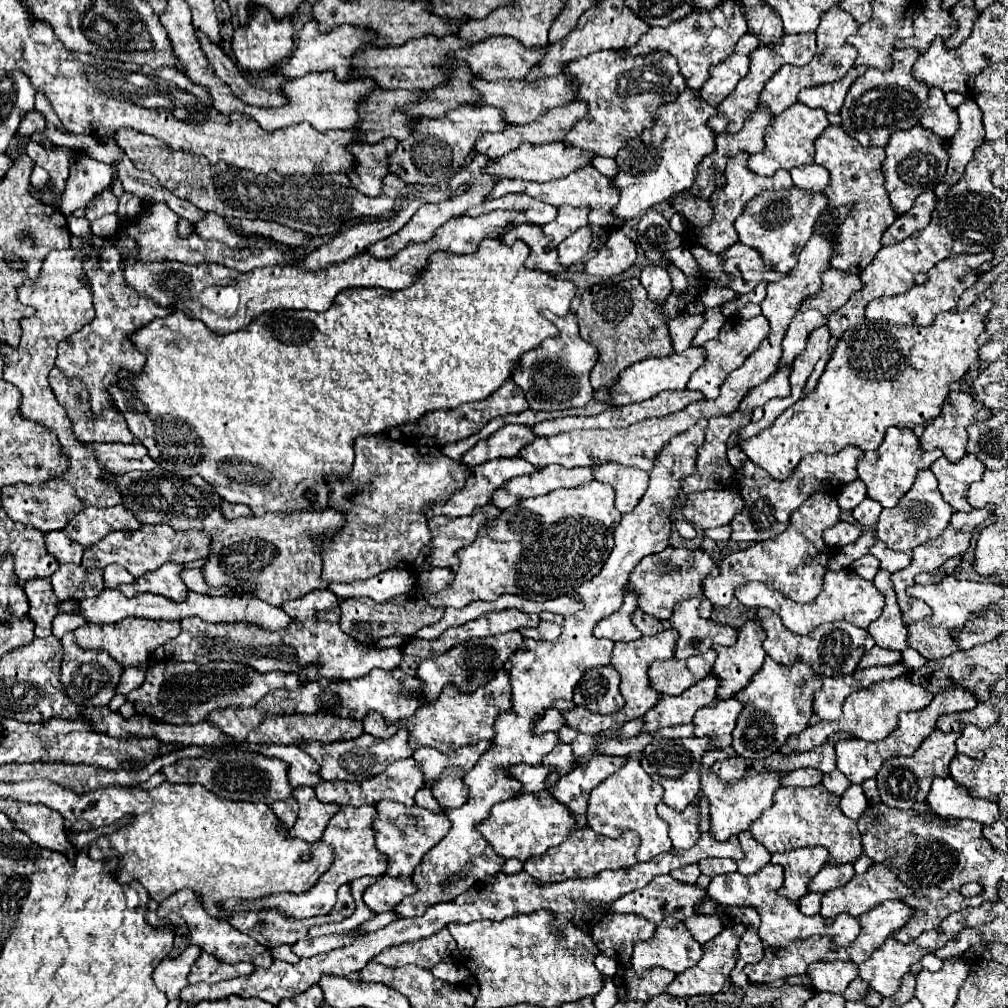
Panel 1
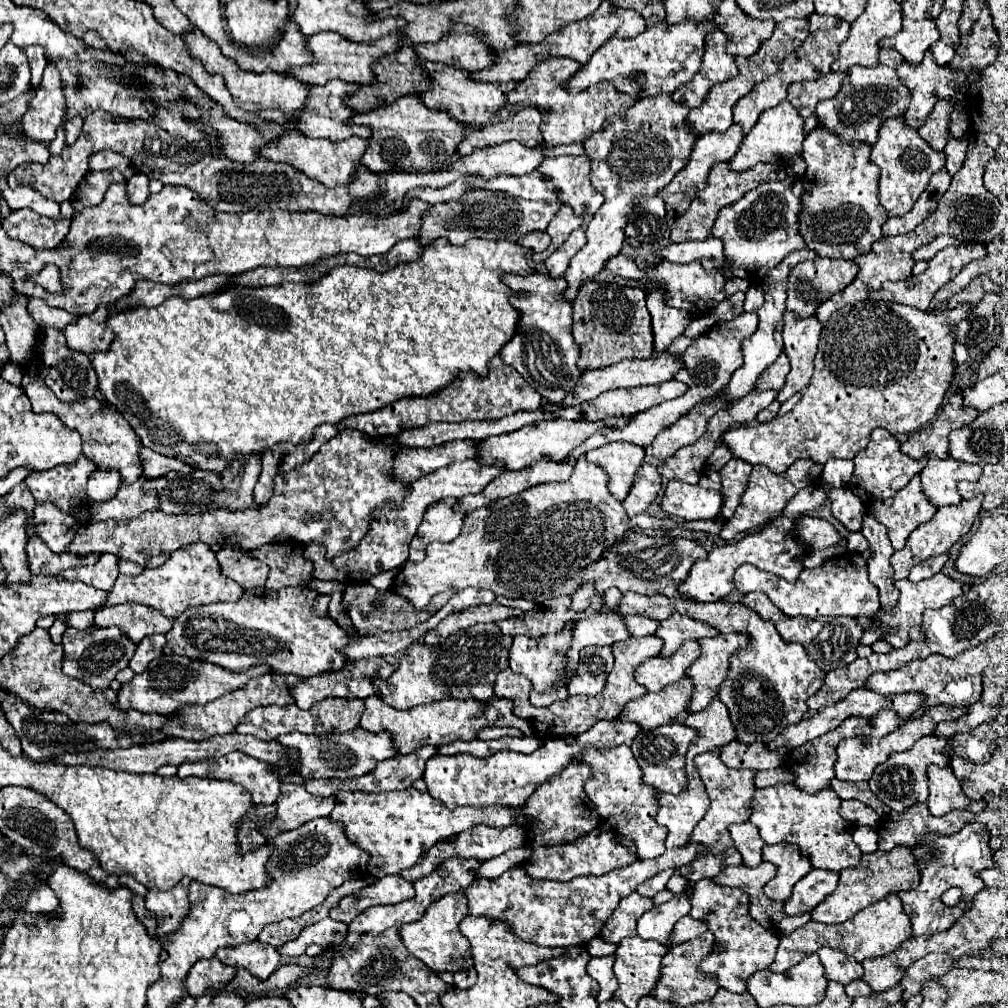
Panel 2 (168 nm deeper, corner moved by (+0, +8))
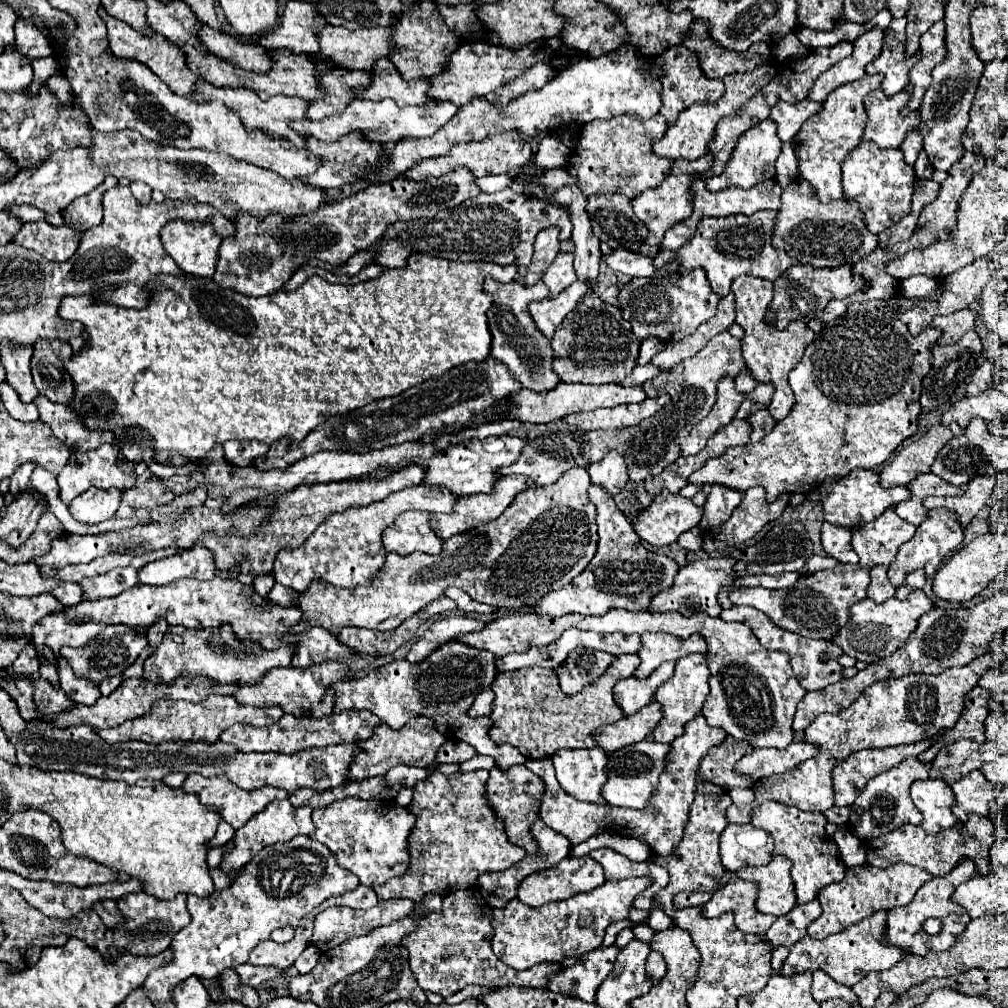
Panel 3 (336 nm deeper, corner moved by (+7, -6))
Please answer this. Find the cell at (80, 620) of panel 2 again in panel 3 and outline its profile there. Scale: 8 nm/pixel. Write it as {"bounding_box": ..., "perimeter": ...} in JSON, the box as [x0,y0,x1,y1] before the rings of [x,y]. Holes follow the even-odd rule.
{"bounding_box":[32,576,356,706],"perimeter":[[[214,576],[212,580],[196,580],[196,578],[178,578],[178,582],[166,586],[148,586],[140,584],[130,590],[124,590],[116,598],[100,598],[80,602],[78,606],[64,608],[62,612],[46,614],[32,628],[32,644],[36,648],[36,658],[44,664],[44,648],[48,646],[54,652],[56,668],[60,674],[62,690],[78,704],[92,706],[102,696],[98,686],[86,678],[80,678],[72,672],[72,666],[60,658],[62,646],[84,646],[90,642],[104,626],[110,624],[126,624],[132,628],[148,628],[158,618],[166,618],[168,624],[180,624],[186,628],[218,628],[222,624],[230,624],[236,638],[242,642],[256,642],[264,650],[276,650],[282,644],[296,644],[294,650],[294,666],[312,666],[324,660],[354,660],[356,654],[350,654],[346,646],[338,644],[334,634],[326,634],[322,628],[306,628],[300,634],[288,632],[289,628],[302,620],[302,612],[298,608],[284,608],[272,604],[270,600],[256,594],[252,586],[244,586],[238,580],[222,580]]]}

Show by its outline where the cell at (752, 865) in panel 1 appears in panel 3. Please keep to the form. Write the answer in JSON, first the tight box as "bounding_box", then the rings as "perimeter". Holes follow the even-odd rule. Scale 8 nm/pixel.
{"bounding_box":[720,824,772,870],"perimeter":[[[728,824],[720,834],[720,856],[726,870],[764,866],[772,860],[772,837],[752,824]]]}

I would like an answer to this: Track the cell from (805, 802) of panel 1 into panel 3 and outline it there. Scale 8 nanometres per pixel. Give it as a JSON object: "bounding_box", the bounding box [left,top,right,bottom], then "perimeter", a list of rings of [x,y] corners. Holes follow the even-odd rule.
{"bounding_box":[752,802,844,904],"perimeter":[[[764,802],[754,810],[752,824],[766,830],[774,838],[774,854],[782,854],[792,860],[792,880],[796,888],[796,902],[806,904],[816,898],[818,890],[838,882],[844,876],[844,862],[838,854],[834,840],[824,832],[826,818],[818,812],[802,812],[792,806],[782,806],[776,802]]]}

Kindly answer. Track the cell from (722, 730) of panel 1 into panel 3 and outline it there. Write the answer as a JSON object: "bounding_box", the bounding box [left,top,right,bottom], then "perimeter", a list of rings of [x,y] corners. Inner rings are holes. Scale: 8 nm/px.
{"bounding_box":[526,716,726,854],"perimeter":[[[696,716],[694,720],[690,720],[684,726],[684,734],[670,744],[670,752],[666,756],[666,770],[660,774],[658,788],[652,792],[652,798],[648,802],[650,808],[646,806],[642,810],[610,808],[610,806],[606,808],[606,806],[598,806],[598,804],[580,802],[580,800],[572,798],[570,794],[566,794],[558,786],[550,758],[544,758],[538,762],[526,762],[526,768],[530,772],[534,772],[544,782],[540,818],[554,832],[564,834],[572,844],[580,844],[598,832],[610,832],[610,834],[636,838],[636,840],[648,844],[654,854],[670,854],[682,838],[682,826],[686,824],[688,810],[690,810],[690,804],[692,804],[694,792],[696,792],[696,778],[698,778],[700,760],[702,760],[702,756],[708,754],[708,750],[712,746],[722,744],[724,738],[726,738],[726,732],[722,732],[714,726],[708,726],[704,716]]]}

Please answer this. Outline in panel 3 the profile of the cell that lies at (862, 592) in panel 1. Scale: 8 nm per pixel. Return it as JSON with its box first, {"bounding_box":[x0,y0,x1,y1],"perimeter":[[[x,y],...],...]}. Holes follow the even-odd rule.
{"bounding_box":[730,564,870,640],"perimeter":[[[838,564],[830,570],[818,570],[814,574],[800,576],[794,586],[784,590],[738,588],[730,594],[734,606],[752,606],[764,612],[778,628],[820,640],[832,640],[836,632],[848,622],[850,606],[866,598],[866,588],[870,584],[870,574],[858,564]]]}

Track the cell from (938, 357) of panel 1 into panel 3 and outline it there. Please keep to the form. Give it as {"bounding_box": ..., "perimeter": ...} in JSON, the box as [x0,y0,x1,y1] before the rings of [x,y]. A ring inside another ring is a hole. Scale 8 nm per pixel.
{"bounding_box":[690,310,931,502],"perimeter":[[[878,310],[846,312],[826,324],[806,346],[800,364],[790,372],[790,386],[796,394],[796,404],[790,414],[780,420],[774,430],[756,444],[736,446],[722,458],[708,458],[702,470],[690,474],[690,484],[720,484],[738,492],[752,486],[766,490],[766,500],[774,502],[780,494],[808,494],[828,476],[846,476],[854,468],[876,470],[892,452],[918,430],[922,378],[930,370],[931,341],[912,336],[904,322],[890,320],[890,314]]]}

